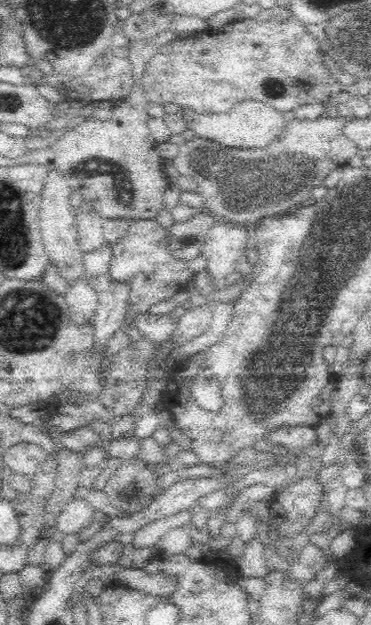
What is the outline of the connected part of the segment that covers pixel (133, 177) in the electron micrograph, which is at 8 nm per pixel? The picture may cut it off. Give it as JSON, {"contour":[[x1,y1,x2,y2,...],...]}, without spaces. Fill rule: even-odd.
{"contour":[[135,78,130,94,121,101,121,105,112,110,108,121,88,119,84,123,64,133,64,147,56,149,54,145,28,151,18,161,20,163,39,164,48,169,56,169,64,175,70,189,78,189,82,199,90,203,103,218,130,217,132,221,151,220,162,211,163,196,170,184,170,177,163,172,162,158,158,156,158,143,153,139,148,128,148,108,151,101,144,94,141,79],[88,159,100,159,106,163,116,163,126,173,126,177,118,179,114,173,98,173,106,177,92,177,78,173,78,165]]}

